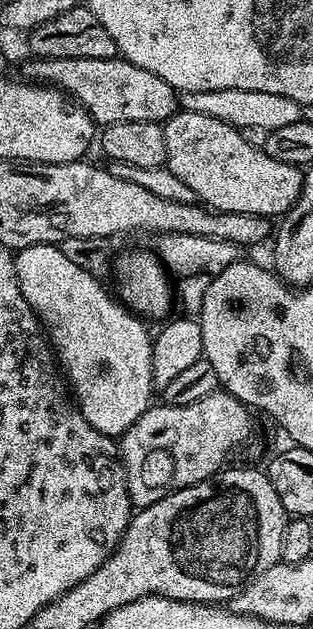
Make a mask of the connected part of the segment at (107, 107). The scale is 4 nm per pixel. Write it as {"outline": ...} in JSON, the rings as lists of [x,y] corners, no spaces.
{"outline":[[[56,58],[55,60],[27,59],[21,75],[27,81],[53,86],[77,100],[91,116],[95,125],[116,122],[152,122],[162,124],[180,108],[180,96],[164,78],[140,70],[121,58]]]}

